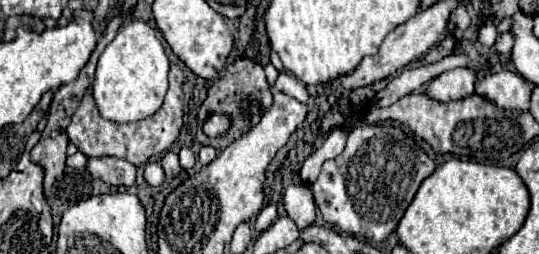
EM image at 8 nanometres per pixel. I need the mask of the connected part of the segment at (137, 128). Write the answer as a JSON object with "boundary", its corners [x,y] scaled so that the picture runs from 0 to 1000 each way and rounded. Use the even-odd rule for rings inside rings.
{"boundary":[[[317,256],[314,358],[306,374],[299,429],[273,469],[262,469],[250,484],[224,484],[224,492],[191,469],[176,421],[169,358],[161,358],[158,382],[150,390],[150,413],[139,437],[128,500],[124,500],[128,555],[139,563],[147,579],[147,594],[161,618],[199,618],[202,610],[202,618],[236,626],[254,657],[269,657],[280,626],[291,626],[291,618],[299,618],[299,602],[314,594],[317,571],[332,539],[332,516],[340,500],[340,358],[336,358],[336,335],[343,319],[347,311],[343,311],[340,272],[332,272],[328,256]]]}

